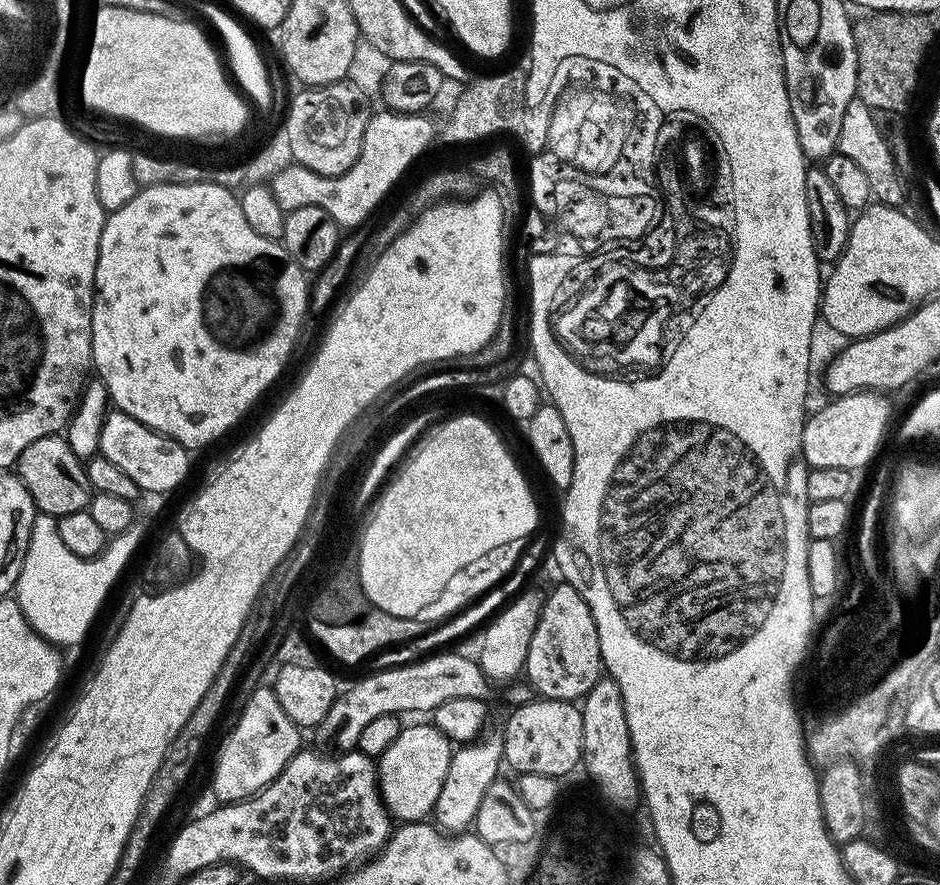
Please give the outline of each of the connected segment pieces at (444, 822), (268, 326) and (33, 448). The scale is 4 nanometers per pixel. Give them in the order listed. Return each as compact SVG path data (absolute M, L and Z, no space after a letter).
M492 726L481 732L477 740L471 744L457 747L450 758L450 770L446 770L446 782L442 782L442 791L438 794L438 802L434 809L434 820L445 833L464 834L476 823L478 806L482 806L482 798L486 795L486 790L501 775L500 768L504 764L504 733L499 727Z
M210 183L162 184L141 187L126 206L107 213L98 262L96 286L92 301L92 362L99 383L108 389L108 399L119 411L130 414L138 422L150 426L164 436L174 438L183 448L204 448L211 440L228 432L248 412L248 407L275 382L292 356L292 347L300 336L304 316L309 315L308 298L310 280L306 273L290 258L279 240L262 238L246 222L237 193L230 188Z
M60 434L30 442L30 446L26 446L16 459L14 472L30 492L30 498L34 498L37 513L46 516L59 518L83 512L94 495L85 461L70 450L70 442Z

